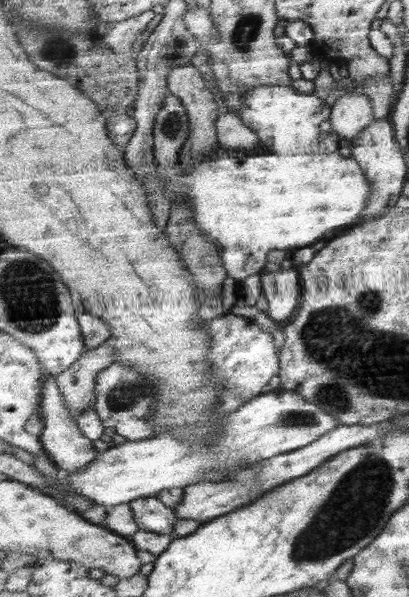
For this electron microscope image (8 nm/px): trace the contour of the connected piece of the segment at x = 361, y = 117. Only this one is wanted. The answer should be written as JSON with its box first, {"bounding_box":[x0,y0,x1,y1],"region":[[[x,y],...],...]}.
{"bounding_box":[332,91,376,145],"region":[[[350,91],[337,98],[333,105],[332,125],[339,137],[346,137],[352,145],[356,144],[356,135],[376,121],[370,97],[361,92]]]}

